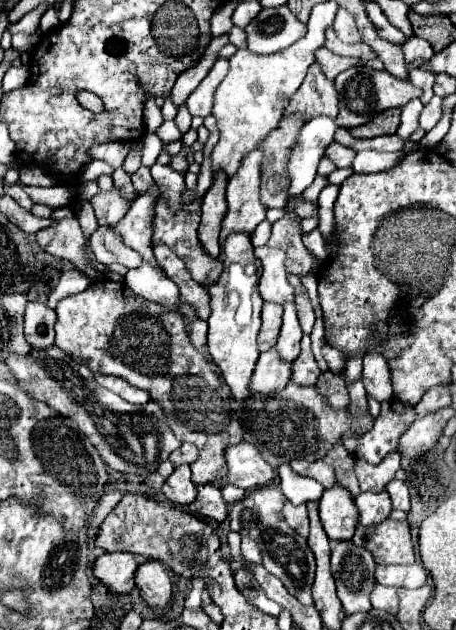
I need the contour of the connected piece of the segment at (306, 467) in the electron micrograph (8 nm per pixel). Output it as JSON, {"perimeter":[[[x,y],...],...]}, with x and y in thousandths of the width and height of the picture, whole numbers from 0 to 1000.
{"perimeter":[[[649,727],[649,730],[636,733],[636,740],[640,740],[640,746],[645,746],[649,752],[689,759],[689,762],[697,762],[711,775],[728,775],[728,771],[737,768],[737,762],[732,762],[732,743],[719,740],[719,737],[711,737],[706,730],[697,730],[697,733],[671,733],[671,730]]]}

